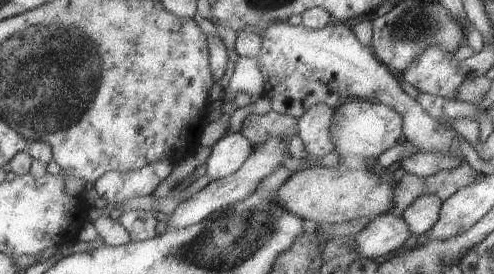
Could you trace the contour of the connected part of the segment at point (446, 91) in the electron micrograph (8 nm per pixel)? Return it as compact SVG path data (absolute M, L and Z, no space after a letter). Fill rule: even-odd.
M432 45L419 52L402 71L402 78L419 92L456 100L459 86L470 77L462 74L456 52Z

